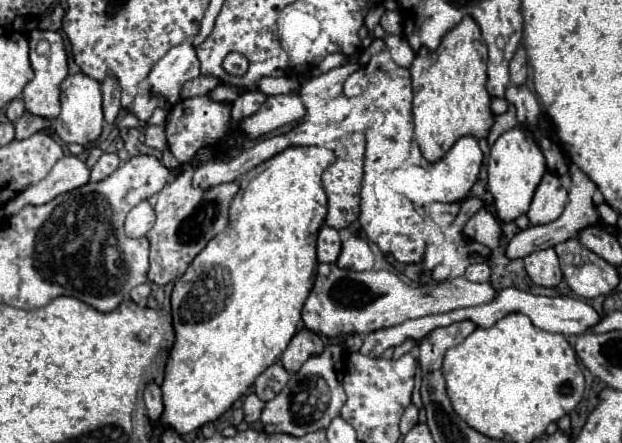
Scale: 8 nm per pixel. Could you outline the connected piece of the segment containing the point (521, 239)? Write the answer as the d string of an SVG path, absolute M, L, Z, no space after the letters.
M575 169L571 173L571 189L569 189L569 201L565 205L565 211L561 213L559 219L551 221L551 223L545 223L545 225L535 225L535 227L529 227L525 231L519 231L507 245L507 257L511 259L517 259L517 257L527 257L529 253L535 253L535 251L541 251L541 249L547 249L547 247L553 247L561 241L567 241L569 237L575 237L577 235L577 229L581 229L581 225L599 225L599 215L597 211L593 209L593 193L595 193L595 185L593 181L589 181L589 177L585 177L585 173L581 173L581 169Z

